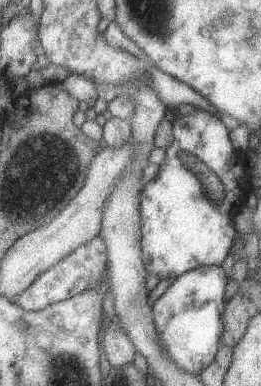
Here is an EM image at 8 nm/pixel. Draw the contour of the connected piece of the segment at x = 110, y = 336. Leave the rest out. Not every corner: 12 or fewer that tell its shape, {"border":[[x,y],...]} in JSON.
{"border":[[113,318],[103,330],[110,365],[125,370],[137,353]]}

